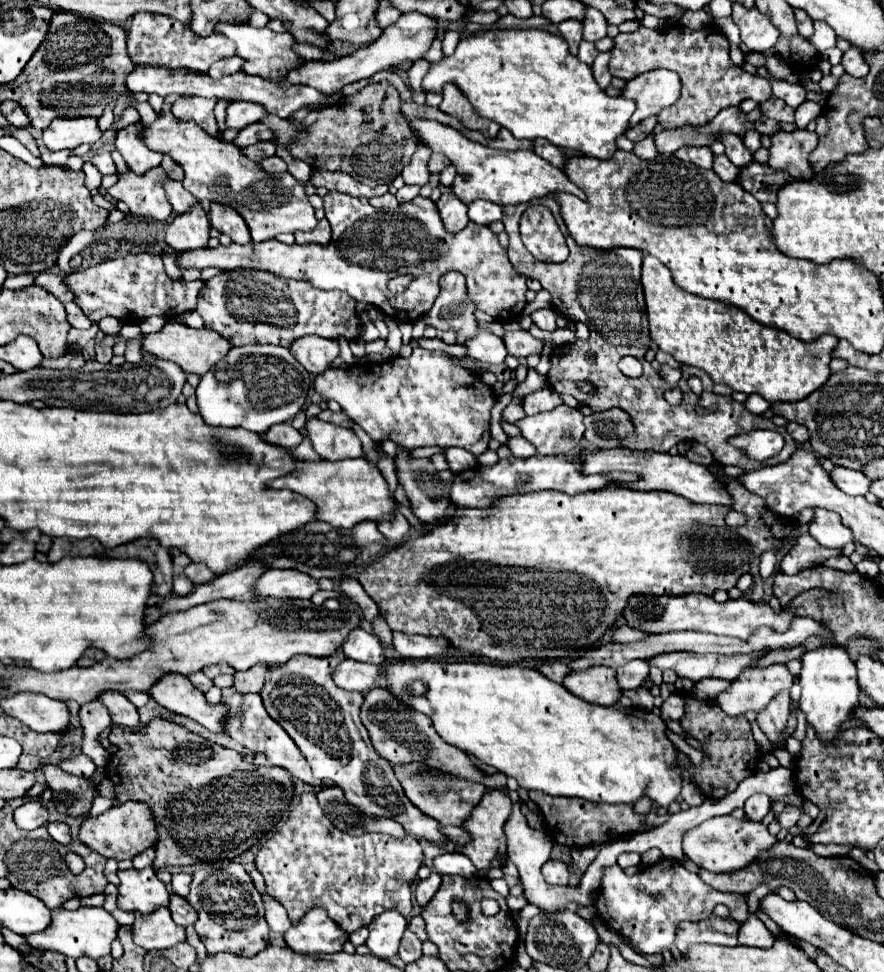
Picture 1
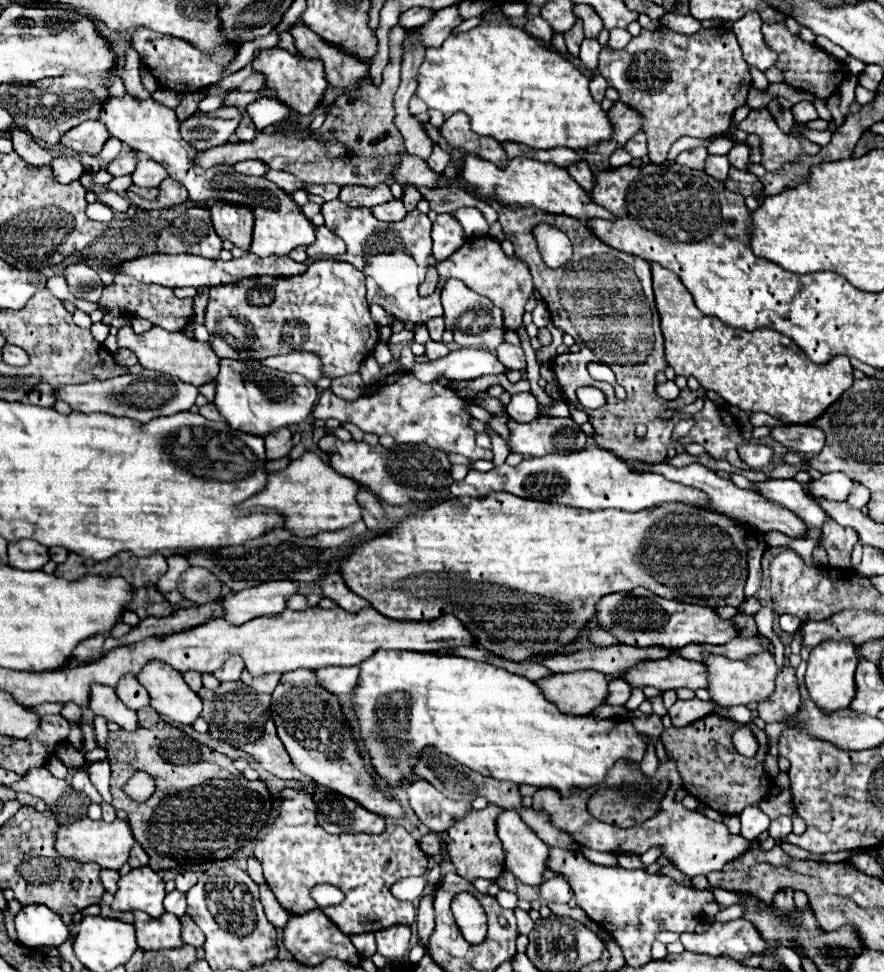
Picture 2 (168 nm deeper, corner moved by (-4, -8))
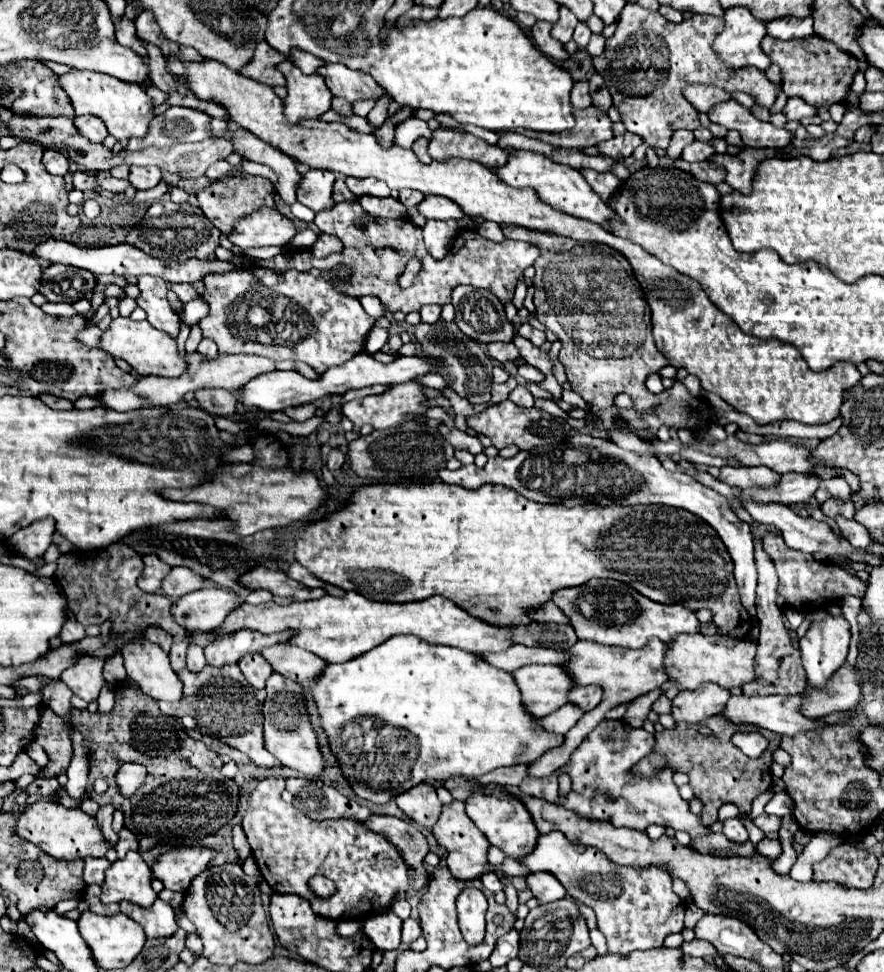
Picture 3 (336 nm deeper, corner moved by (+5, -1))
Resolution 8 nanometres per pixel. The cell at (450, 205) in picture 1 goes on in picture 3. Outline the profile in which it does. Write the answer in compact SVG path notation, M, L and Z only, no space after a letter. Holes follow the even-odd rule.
M429 219L423 227L423 239L427 251L435 259L443 259L447 255L447 249L451 247L451 241L459 235L459 225L457 221L435 221Z

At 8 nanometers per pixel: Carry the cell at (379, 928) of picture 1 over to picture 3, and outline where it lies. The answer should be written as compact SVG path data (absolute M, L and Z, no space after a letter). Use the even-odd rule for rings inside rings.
M387 909L387 913L379 913L377 917L365 919L363 933L381 951L397 949L401 943L401 919L391 909Z

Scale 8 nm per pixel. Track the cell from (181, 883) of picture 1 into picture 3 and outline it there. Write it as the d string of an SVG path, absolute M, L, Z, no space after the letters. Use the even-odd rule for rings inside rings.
M189 847L173 849L155 861L153 875L161 879L167 889L185 891L191 877L195 877L195 873L201 873L209 865L211 855L213 853L207 849L205 853L201 853L201 849Z

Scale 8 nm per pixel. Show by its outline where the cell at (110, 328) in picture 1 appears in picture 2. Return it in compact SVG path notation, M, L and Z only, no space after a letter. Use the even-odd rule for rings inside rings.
M126 324L124 328L118 330L118 346L132 350L136 354L136 358L138 358L138 362L140 362L142 368L156 370L160 374L166 374L166 376L184 380L186 384L194 384L194 386L206 384L206 382L214 380L216 378L216 372L218 372L220 358L212 352L210 344L198 342L194 338L188 338L182 332L168 332L164 328L152 326L148 332L136 334L132 330L132 326Z

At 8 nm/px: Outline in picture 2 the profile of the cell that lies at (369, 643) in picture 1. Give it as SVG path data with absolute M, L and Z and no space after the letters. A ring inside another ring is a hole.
M378 650L376 656L364 660L360 664L360 676L358 676L358 684L356 688L352 690L350 694L350 704L356 712L356 720L358 720L358 726L360 726L360 740L364 742L364 748L366 752L370 754L370 762L372 762L372 768L376 770L376 774L386 780L388 788L400 788L402 784L408 784L414 780L414 766L416 766L416 760L420 760L420 756L432 748L440 754L446 754L450 758L456 758L460 764L464 764L466 768L474 770L474 772L480 772L482 776L490 776L490 778L496 778L496 780L508 780L508 782L514 782L514 784L532 784L532 786L538 786L538 788L556 788L560 794L568 796L572 786L576 788L588 788L588 786L594 786L594 784L600 784L606 776L606 772L610 770L610 766L620 760L620 758L628 758L636 764L640 764L644 752L646 752L646 742L642 740L642 736L638 734L638 730L632 726L632 722L628 720L594 720L592 716L568 716L568 714L562 714L556 710L556 706L552 702L548 702L544 698L544 694L540 692L540 688L530 682L528 678L524 676L516 676L516 674L510 674L502 668L496 668L488 662L476 662L476 660L468 660L468 658L462 658L462 656L454 656L454 654L428 654L428 652L408 652L408 650Z

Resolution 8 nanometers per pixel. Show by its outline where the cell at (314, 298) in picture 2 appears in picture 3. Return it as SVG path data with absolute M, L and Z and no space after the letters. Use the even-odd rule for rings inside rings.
M335 267L331 271L273 271L273 269L241 269L229 273L213 273L203 279L203 299L209 305L209 315L199 321L203 337L217 343L221 355L229 353L255 353L271 357L273 361L293 359L311 365L317 373L325 373L329 367L343 365L353 355L363 351L365 337L371 331L375 319L369 317L357 297L349 297L337 291L337 285L351 277L351 269Z

